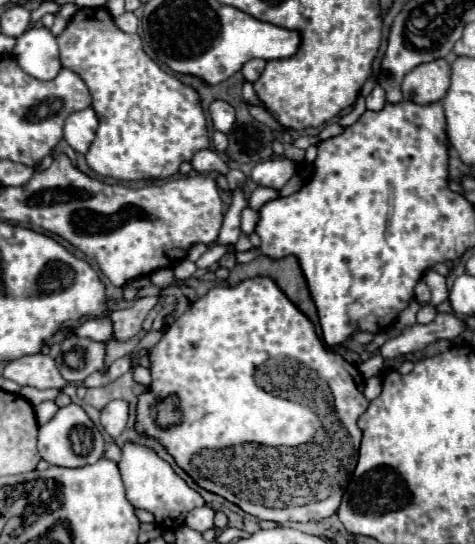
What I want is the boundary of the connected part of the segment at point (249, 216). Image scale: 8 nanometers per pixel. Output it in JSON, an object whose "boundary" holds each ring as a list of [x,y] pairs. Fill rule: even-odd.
{"boundary":[[[246,207],[246,209],[242,211],[242,231],[244,231],[246,235],[250,235],[250,233],[254,231],[254,227],[256,227],[256,221],[258,221],[258,211]]]}

